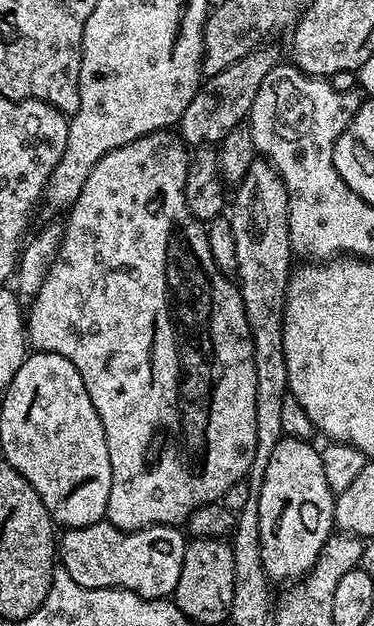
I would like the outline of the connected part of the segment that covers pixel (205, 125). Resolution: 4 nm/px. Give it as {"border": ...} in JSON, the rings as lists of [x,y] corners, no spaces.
{"border":[[[264,50],[252,51],[235,61],[235,65],[227,65],[227,69],[208,76],[197,88],[191,105],[187,105],[179,120],[179,134],[190,148],[220,144],[228,131],[246,122],[255,93],[259,93],[259,85],[263,85],[263,77],[267,77],[275,65],[272,53]]]}

